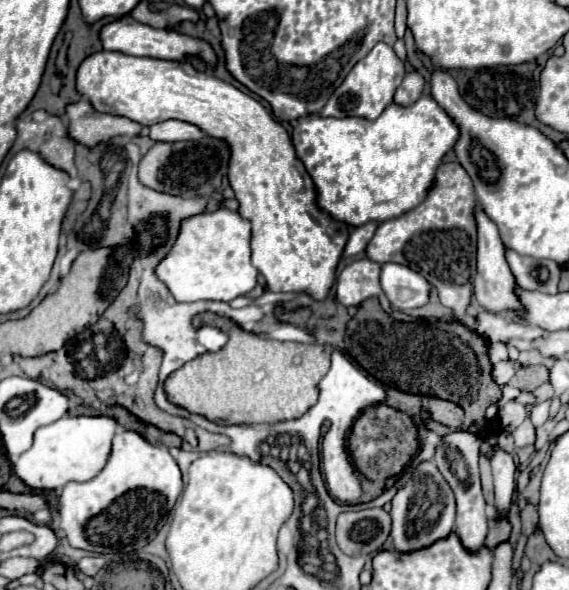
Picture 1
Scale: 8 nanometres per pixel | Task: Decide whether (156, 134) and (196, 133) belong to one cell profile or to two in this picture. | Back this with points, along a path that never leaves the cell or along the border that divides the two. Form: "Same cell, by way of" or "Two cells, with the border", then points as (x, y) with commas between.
Same cell, by way of (176, 132)

